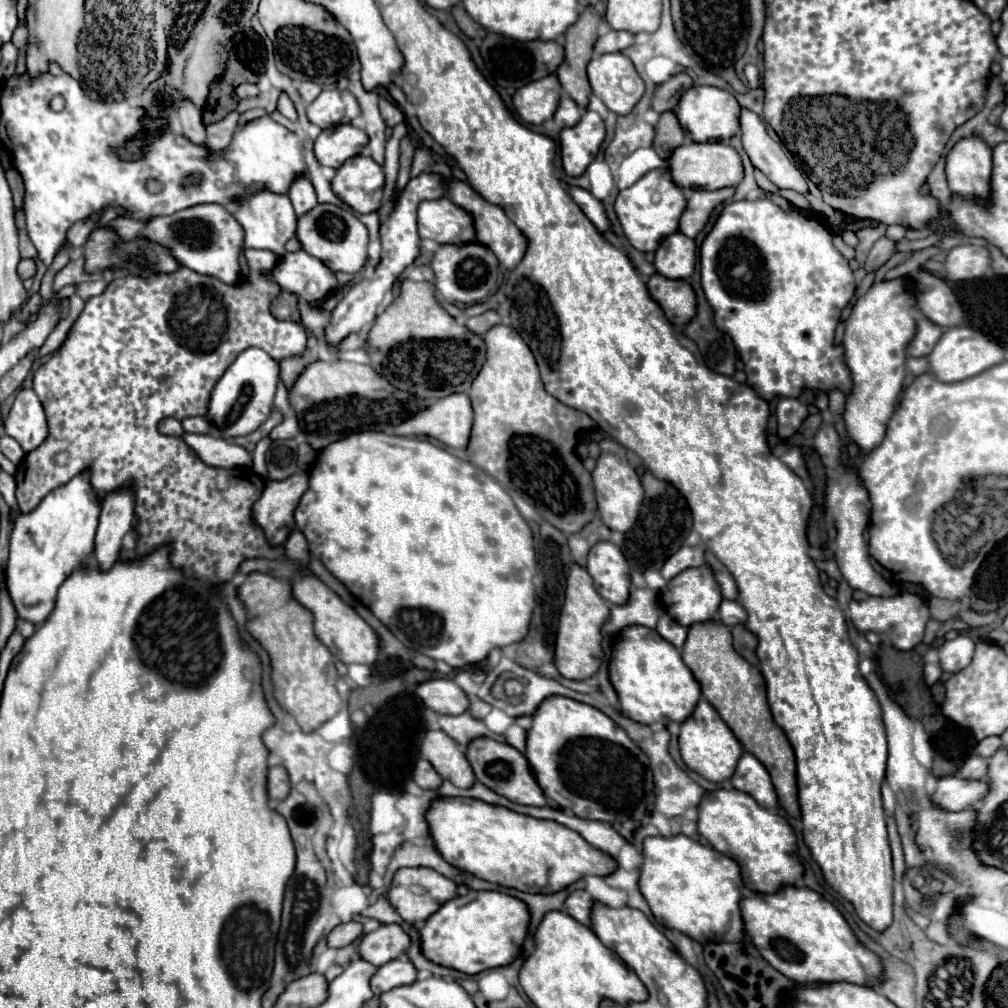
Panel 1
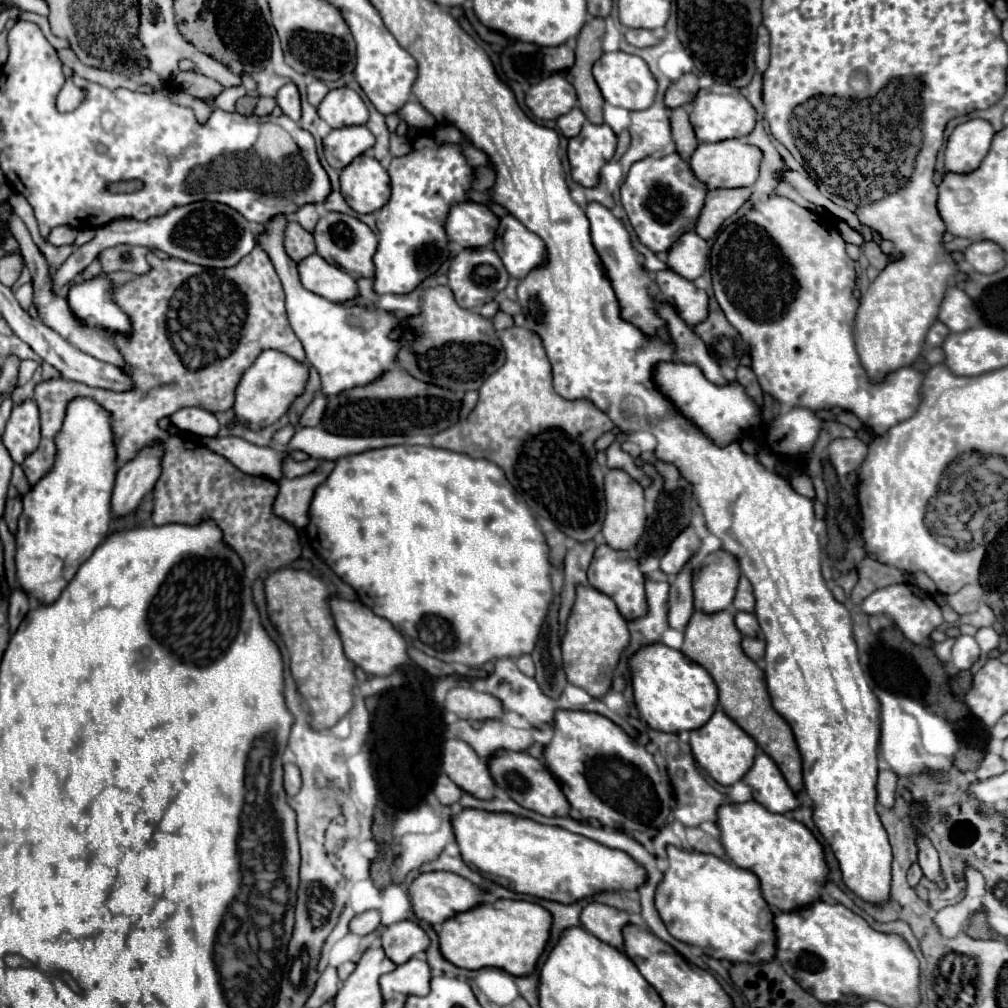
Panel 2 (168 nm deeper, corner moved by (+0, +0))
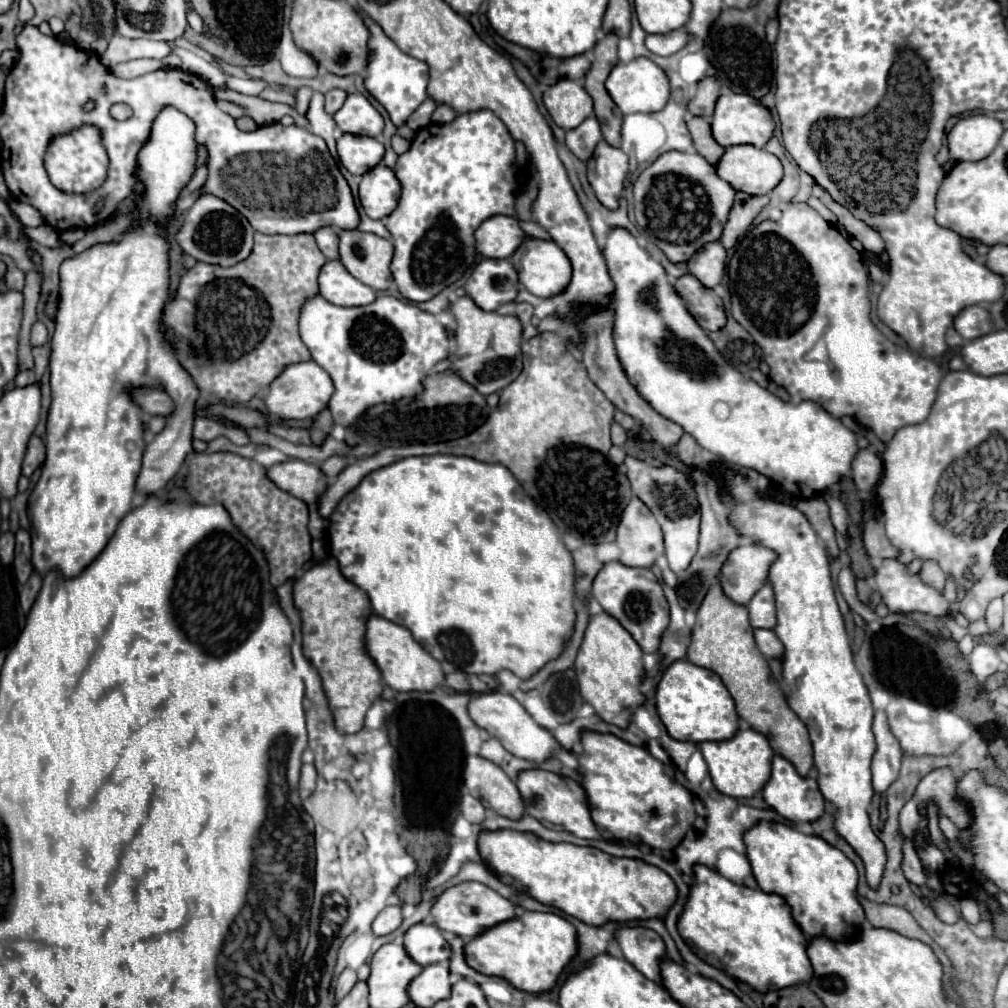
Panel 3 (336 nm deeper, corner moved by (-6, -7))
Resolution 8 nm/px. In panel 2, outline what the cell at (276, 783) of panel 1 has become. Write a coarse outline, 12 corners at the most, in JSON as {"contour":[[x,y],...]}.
{"contour":[[284,765],[284,789],[294,797],[300,789],[298,767]]}

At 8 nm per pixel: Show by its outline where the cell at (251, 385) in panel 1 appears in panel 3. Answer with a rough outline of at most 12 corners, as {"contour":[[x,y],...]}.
{"contour":[[314,360],[288,366],[266,396],[280,418],[314,418],[334,382]]}

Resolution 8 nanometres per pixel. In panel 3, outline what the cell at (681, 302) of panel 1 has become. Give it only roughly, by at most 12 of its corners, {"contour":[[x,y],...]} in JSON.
{"contour":[[696,276],[674,288],[704,330],[726,326],[722,298]]}

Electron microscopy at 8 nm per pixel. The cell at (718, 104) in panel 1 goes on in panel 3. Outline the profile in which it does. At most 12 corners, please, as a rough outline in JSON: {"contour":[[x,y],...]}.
{"contour":[[721,86],[712,136],[764,148],[776,122],[750,94]]}

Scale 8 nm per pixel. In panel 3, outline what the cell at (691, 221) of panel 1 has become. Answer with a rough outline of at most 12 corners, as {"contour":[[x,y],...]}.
{"contour":[[736,194],[734,208],[720,238],[732,248],[762,208],[768,196]]}

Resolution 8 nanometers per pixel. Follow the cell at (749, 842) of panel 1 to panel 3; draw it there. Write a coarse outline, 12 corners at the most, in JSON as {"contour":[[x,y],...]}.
{"contour":[[780,822],[744,834],[758,886],[808,938],[866,920],[858,870]]}

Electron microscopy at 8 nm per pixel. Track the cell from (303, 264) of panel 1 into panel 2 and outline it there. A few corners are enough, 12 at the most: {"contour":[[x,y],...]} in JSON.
{"contour":[[316,253],[298,263],[300,283],[328,301],[358,295],[354,277]]}

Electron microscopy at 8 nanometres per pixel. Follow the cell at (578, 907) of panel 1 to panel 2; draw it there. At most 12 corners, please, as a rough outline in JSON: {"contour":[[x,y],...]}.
{"contour":[[592,901],[580,923],[600,941],[622,949],[624,911]]}

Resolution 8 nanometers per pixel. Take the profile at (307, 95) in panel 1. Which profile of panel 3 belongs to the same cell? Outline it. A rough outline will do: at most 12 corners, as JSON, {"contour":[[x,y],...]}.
{"contour":[[340,88],[326,94],[326,112],[338,112],[348,94]]}

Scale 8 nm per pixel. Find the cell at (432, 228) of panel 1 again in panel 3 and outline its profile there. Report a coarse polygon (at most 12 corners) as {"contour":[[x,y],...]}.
{"contour":[[514,216],[476,230],[478,252],[510,258],[526,238]]}

